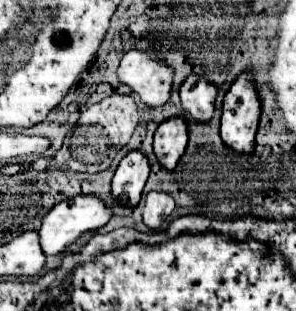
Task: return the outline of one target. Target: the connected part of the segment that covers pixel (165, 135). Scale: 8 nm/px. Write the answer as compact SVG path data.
M170 118L158 126L154 134L154 154L164 170L176 168L186 150L186 142L188 132L184 118Z

